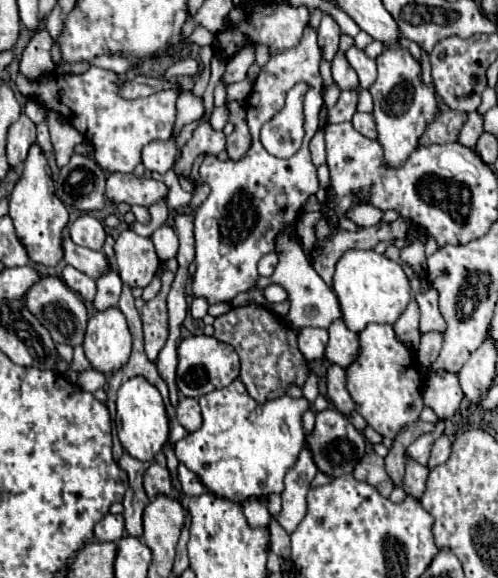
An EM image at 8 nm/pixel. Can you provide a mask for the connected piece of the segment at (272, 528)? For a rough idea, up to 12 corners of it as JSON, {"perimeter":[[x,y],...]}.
{"perimeter":[[271,519],[271,551],[283,561],[291,557],[289,533]]}

